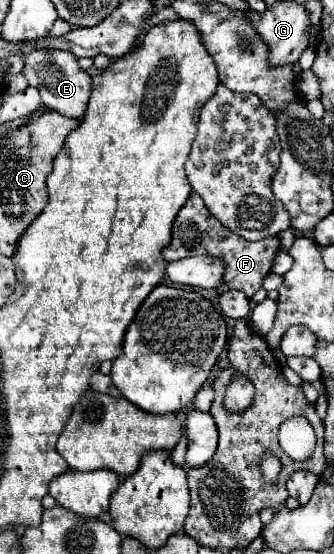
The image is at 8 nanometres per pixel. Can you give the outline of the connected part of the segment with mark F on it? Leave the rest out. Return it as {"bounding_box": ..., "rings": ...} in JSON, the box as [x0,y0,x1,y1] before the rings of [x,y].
{"bounding_box":[163,194,279,298],"rings":[[[191,194],[187,204],[181,208],[181,212],[175,218],[173,240],[163,250],[163,256],[167,262],[177,260],[177,258],[187,258],[191,254],[219,256],[225,262],[225,278],[217,292],[227,292],[235,288],[235,290],[245,292],[251,298],[261,288],[261,280],[269,274],[271,262],[277,252],[279,252],[279,238],[263,238],[259,242],[247,242],[243,238],[237,238],[219,220],[211,216],[211,212],[205,208],[203,200],[197,194]]]}

